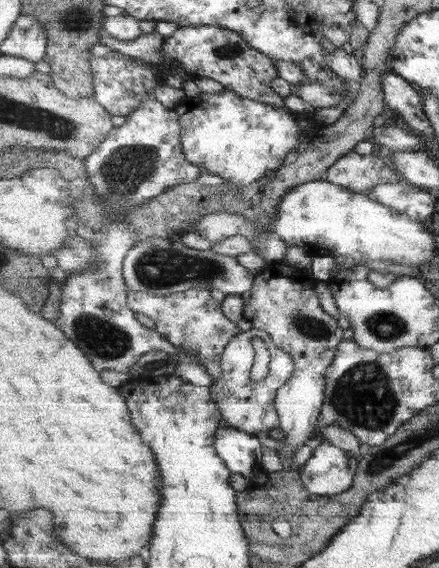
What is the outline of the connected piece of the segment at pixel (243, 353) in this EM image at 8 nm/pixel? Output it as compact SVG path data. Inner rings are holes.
M250 328L246 332L241 332L225 346L225 351L221 352L221 356L219 356L219 366L221 379L209 387L213 400L217 402L217 406L221 410L221 417L228 426L253 434L257 432L268 434L271 428L280 427L280 417L276 410L276 396L280 388L292 379L293 373L296 371L296 364L291 354L278 348L267 332L261 331L260 328ZM256 338L262 339L272 354L268 378L262 382L252 379L252 368L256 357L253 340Z

